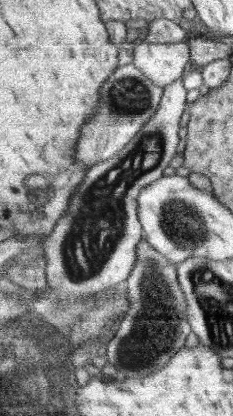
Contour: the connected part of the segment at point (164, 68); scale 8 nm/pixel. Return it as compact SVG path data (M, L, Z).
M135 42L134 64L157 85L166 88L186 75L192 63L189 43Z

